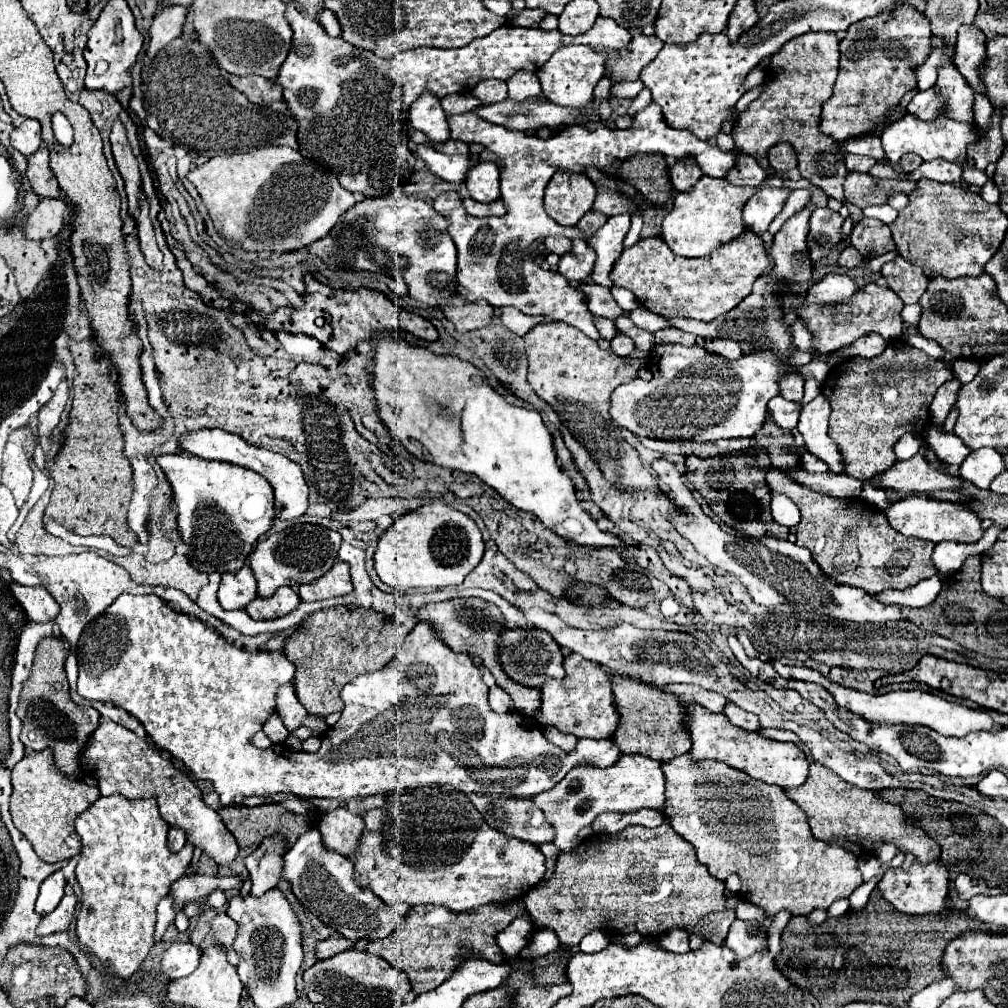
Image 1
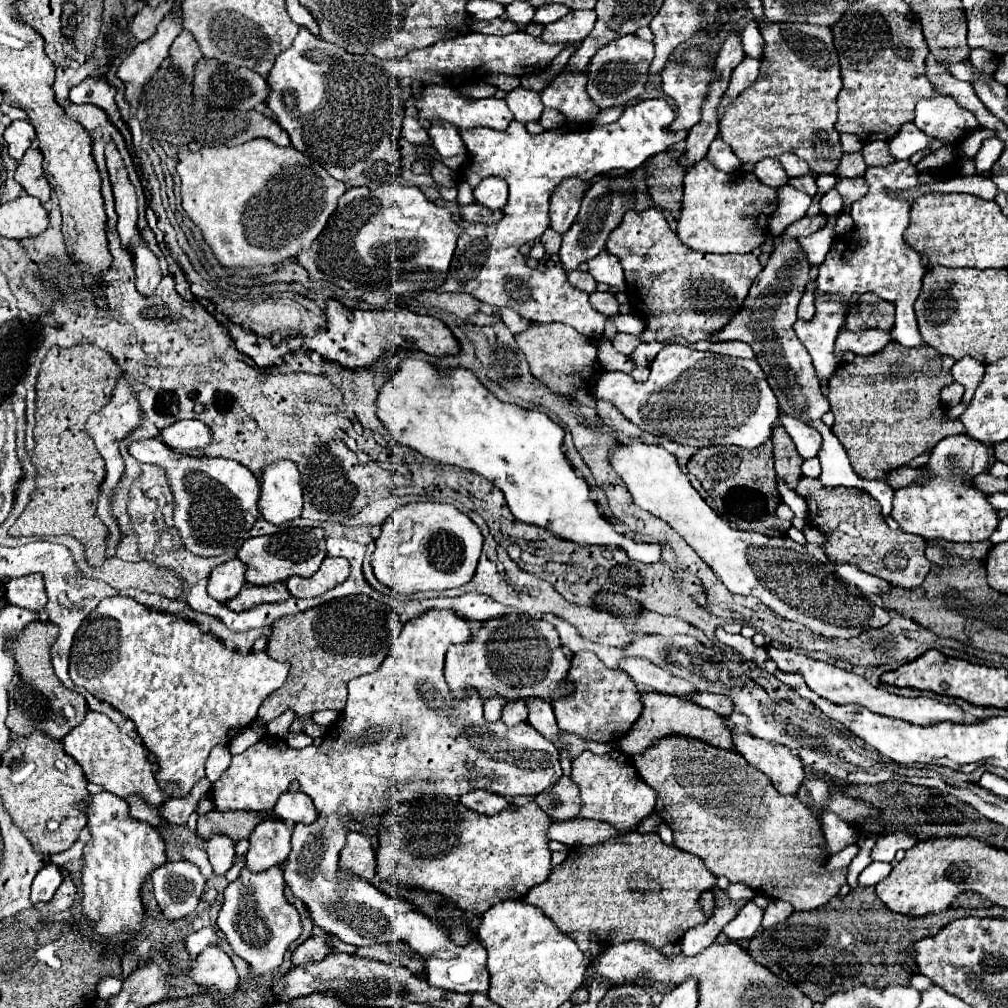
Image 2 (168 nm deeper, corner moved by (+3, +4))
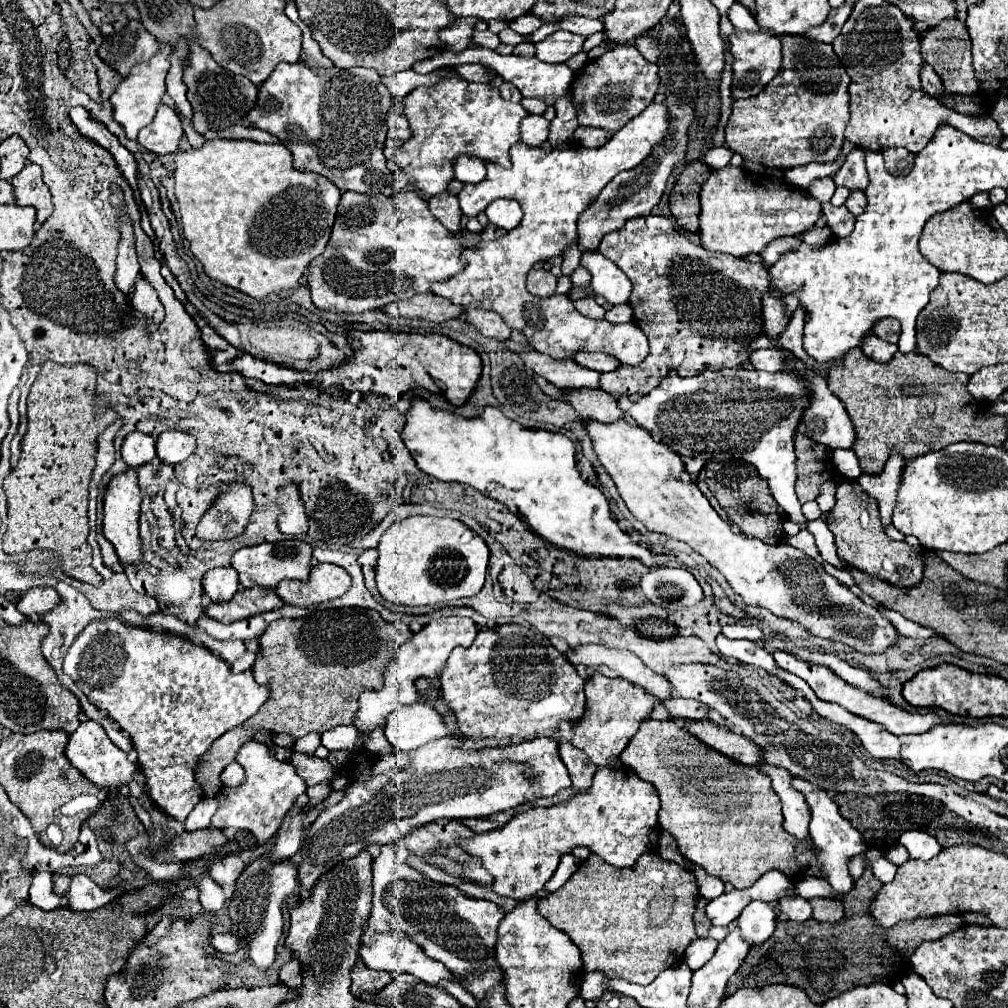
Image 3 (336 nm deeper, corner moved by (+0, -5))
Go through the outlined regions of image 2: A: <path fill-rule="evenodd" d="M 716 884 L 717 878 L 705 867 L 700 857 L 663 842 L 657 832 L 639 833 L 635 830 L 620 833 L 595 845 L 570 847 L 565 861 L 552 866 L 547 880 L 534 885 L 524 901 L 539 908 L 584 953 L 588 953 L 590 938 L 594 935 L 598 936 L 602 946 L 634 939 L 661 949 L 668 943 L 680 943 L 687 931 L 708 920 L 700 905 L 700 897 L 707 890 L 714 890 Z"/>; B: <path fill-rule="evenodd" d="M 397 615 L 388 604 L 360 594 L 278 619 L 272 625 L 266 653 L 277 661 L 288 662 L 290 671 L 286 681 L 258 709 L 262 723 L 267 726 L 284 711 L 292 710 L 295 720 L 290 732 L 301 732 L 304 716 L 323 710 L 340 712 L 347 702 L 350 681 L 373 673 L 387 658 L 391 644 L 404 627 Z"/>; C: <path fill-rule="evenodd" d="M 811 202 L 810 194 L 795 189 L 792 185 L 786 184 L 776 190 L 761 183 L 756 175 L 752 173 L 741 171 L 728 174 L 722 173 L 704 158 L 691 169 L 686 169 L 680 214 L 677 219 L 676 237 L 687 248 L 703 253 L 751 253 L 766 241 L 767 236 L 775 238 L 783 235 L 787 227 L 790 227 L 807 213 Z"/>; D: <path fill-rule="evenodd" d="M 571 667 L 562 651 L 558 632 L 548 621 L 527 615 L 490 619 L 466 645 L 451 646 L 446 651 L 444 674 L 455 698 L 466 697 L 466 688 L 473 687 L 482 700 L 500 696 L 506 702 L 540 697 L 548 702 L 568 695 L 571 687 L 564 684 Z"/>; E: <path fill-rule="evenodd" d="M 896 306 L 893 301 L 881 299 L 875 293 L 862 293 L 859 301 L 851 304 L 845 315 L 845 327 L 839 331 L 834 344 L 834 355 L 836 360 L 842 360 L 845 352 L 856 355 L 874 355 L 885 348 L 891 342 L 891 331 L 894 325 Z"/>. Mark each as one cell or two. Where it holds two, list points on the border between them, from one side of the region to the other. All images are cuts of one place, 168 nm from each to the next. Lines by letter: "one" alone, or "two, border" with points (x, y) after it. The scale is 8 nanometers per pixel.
A: one
B: one
C: two, border (776, 190), (776, 205), (768, 218), (767, 224), (767, 233), (769, 235)
D: one
E: two, border (842, 330), (875, 328), (888, 332)

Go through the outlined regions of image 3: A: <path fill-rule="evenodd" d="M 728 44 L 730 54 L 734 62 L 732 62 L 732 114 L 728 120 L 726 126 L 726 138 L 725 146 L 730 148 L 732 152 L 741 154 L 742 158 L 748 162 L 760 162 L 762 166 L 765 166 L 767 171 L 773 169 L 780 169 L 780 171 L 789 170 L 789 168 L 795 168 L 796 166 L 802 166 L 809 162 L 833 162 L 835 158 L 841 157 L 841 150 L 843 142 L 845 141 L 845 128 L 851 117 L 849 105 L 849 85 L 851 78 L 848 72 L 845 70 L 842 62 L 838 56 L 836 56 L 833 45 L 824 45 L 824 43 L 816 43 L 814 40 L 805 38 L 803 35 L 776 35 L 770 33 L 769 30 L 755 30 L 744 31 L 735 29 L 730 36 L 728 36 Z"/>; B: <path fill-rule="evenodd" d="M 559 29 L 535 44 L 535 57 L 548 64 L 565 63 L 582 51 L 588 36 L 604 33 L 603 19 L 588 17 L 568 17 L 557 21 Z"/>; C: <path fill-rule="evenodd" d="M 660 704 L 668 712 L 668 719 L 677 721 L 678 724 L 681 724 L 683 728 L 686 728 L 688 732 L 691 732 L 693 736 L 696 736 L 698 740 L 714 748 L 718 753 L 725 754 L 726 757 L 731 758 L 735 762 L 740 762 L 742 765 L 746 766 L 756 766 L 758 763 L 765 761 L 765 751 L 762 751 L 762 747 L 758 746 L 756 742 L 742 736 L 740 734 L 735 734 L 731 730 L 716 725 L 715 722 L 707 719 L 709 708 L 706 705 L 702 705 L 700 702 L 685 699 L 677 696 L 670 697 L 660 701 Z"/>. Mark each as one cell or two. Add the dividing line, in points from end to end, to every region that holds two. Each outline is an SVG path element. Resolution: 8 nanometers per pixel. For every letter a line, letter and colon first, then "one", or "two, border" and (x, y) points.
A: two, border (779, 35), (778, 37), (782, 42), (781, 69), (756, 95), (733, 101)
B: two, border (559, 29), (563, 28), (578, 34), (584, 39)
C: two, border (706, 719), (679, 719), (677, 721)

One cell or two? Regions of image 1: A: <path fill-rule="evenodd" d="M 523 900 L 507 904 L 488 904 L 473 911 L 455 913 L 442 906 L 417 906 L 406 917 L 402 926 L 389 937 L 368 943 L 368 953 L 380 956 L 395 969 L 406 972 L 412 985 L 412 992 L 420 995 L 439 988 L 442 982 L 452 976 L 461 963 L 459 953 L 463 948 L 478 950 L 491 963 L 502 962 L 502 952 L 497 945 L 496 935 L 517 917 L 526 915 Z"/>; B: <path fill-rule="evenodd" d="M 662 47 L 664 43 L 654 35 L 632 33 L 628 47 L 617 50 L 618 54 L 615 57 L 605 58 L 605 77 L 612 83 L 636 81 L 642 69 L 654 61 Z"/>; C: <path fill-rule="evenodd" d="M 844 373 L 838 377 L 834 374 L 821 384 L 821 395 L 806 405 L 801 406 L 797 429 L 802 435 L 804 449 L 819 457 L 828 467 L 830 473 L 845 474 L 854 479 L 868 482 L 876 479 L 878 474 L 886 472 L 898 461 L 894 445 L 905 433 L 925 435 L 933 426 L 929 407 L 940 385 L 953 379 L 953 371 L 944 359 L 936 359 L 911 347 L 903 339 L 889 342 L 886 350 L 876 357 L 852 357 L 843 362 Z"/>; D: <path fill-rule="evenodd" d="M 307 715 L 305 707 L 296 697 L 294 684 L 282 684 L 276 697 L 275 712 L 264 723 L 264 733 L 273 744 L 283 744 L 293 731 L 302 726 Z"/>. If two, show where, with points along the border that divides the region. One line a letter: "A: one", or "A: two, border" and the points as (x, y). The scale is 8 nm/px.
A: one
B: one
C: two, border (822, 394), (829, 400), (830, 405), (827, 432), (841, 454), (845, 473)
D: two, border (274, 712), (278, 715), (282, 726), (290, 734)

